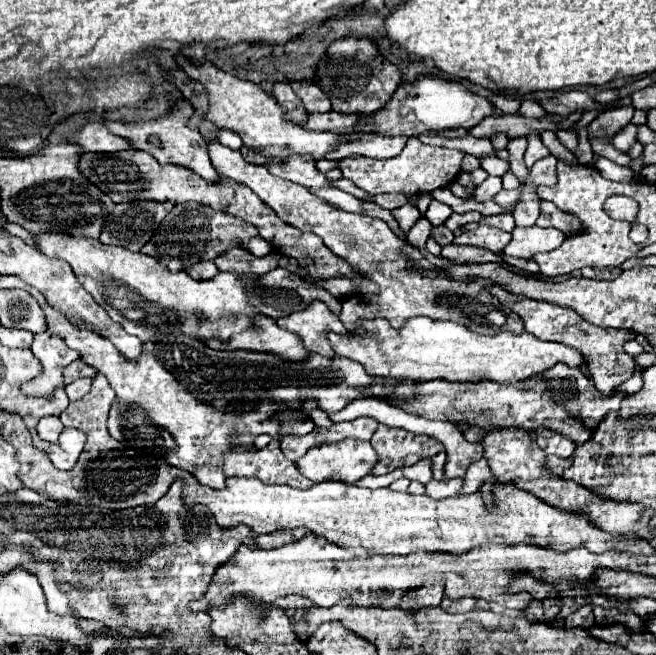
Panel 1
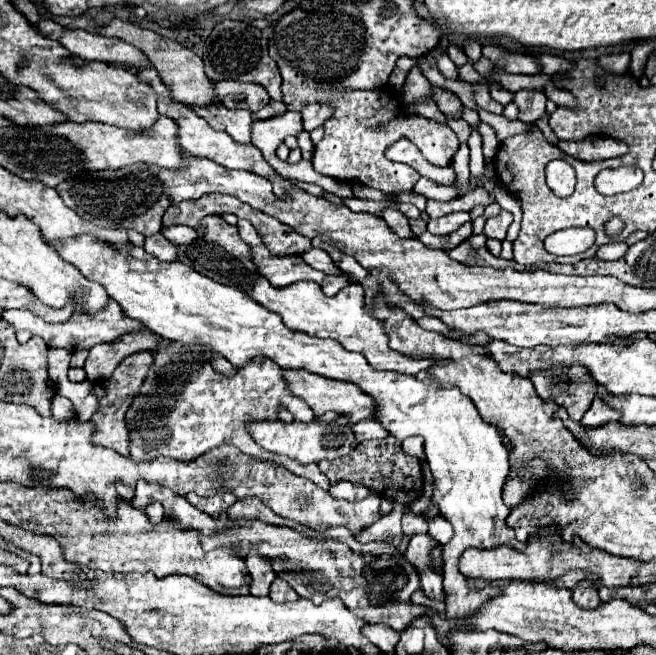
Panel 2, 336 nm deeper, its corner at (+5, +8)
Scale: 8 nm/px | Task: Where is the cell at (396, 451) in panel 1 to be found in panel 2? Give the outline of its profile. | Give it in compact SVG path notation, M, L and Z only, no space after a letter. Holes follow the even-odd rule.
M388 436L384 440L360 442L352 454L336 458L332 462L322 460L322 462L318 462L318 468L322 474L326 474L330 484L338 484L340 480L348 480L348 482L370 488L372 492L380 494L382 498L390 498L390 500L406 504L406 506L412 504L414 500L418 500L422 496L422 488L424 488L420 462L412 456L404 456L402 446L394 436Z

